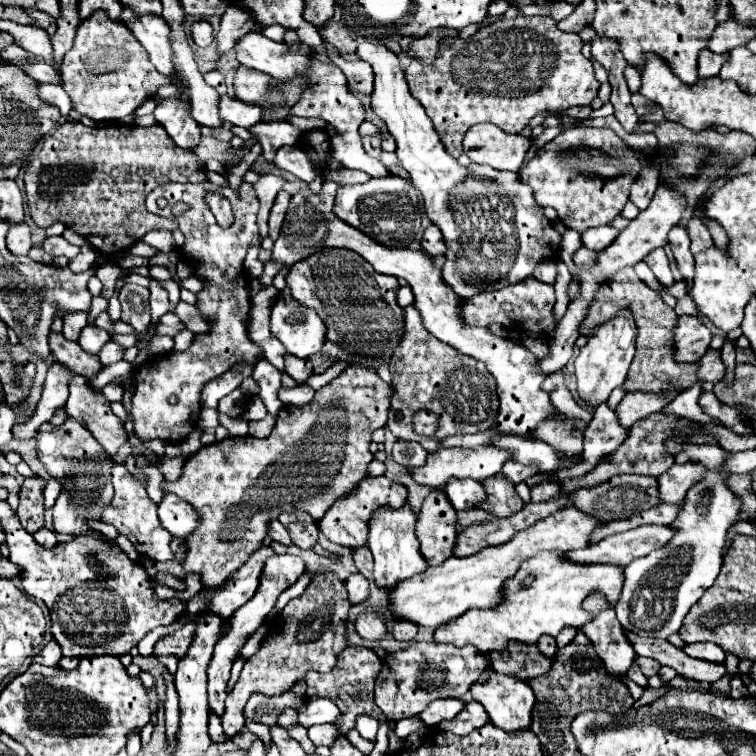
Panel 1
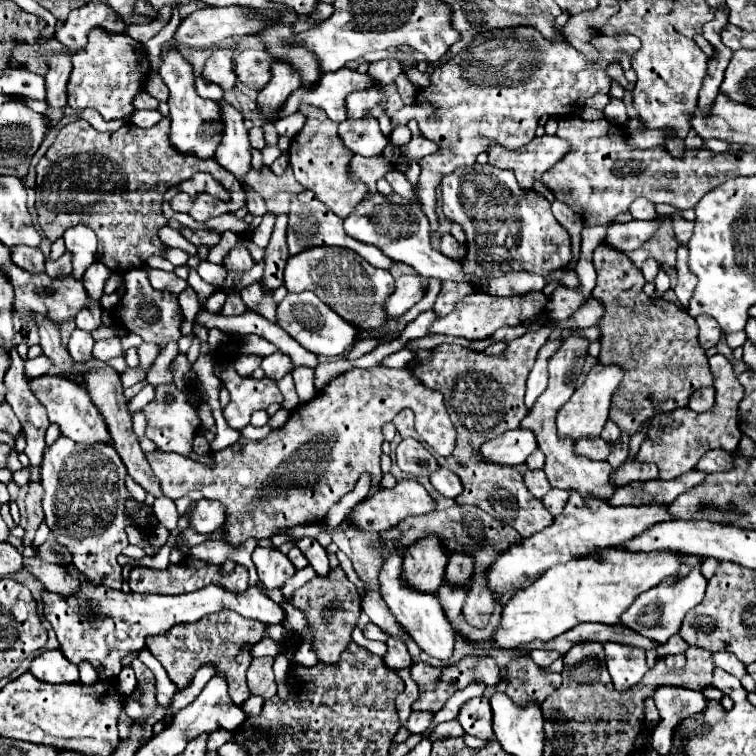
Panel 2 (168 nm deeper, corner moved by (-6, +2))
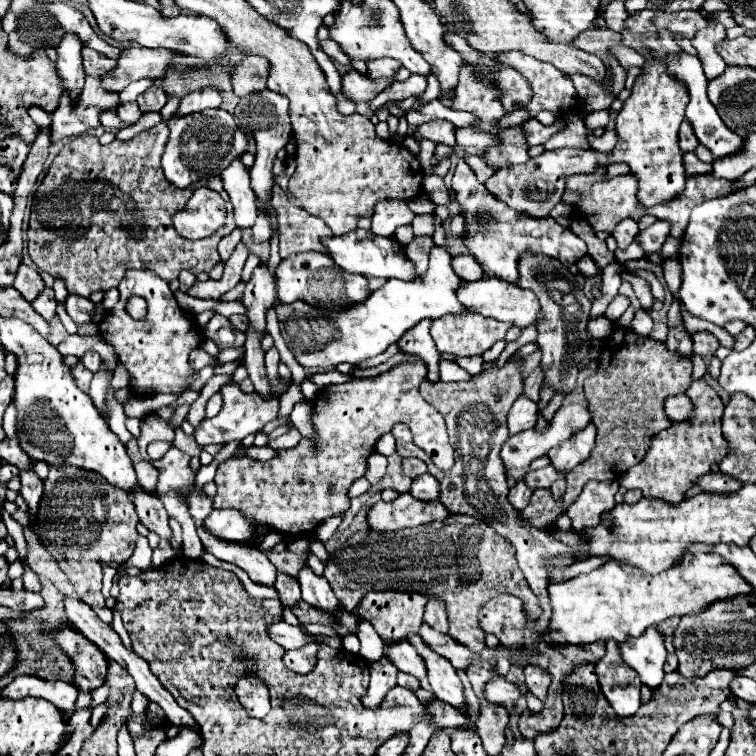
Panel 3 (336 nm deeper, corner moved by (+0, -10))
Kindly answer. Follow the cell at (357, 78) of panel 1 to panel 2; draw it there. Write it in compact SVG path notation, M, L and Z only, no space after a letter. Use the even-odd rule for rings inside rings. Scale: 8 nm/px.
M379 60L379 62L371 62L367 74L377 82L377 86L383 88L383 86L391 84L397 76L401 76L403 70L397 60Z

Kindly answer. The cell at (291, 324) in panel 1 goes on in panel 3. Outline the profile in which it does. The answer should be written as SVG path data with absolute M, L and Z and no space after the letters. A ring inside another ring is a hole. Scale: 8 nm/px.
M433 246L433 258L421 280L387 280L365 300L343 310L321 310L301 300L293 304L277 304L275 310L281 322L281 334L297 362L305 368L333 368L341 362L355 364L381 354L425 318L435 320L447 314L457 316L467 312L457 300L457 284L461 284L461 278L451 268L451 254Z

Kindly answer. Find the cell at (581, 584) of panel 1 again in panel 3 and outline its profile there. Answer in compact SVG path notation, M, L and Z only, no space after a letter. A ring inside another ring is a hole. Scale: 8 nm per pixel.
M687 554L677 566L671 566L657 576L641 572L627 574L617 560L609 560L589 574L579 574L567 582L549 586L553 616L549 632L543 638L559 644L591 644L609 638L625 642L629 636L637 638L649 626L655 626L665 618L703 612L709 604L739 594L747 596L755 594L755 590L741 578L737 568L717 554Z

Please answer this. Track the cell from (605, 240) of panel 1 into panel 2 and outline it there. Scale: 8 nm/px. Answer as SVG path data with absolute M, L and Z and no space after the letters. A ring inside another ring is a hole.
M631 220L631 222L615 222L607 228L607 244L617 248L619 252L631 252L639 248L645 240L649 240L657 230L657 222L641 222L641 220Z

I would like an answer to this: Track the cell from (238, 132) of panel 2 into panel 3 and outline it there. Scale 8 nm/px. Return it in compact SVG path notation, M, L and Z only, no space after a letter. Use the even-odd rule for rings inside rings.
M233 160L231 166L227 166L221 172L223 184L225 184L225 192L231 198L233 210L235 210L235 224L245 230L245 228L253 228L255 218L259 214L257 210L257 198L255 192L249 186L249 170L241 164L241 160Z

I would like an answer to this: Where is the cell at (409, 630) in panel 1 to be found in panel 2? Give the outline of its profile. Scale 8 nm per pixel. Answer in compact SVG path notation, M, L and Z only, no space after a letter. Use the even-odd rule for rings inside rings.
M391 636L387 640L387 656L383 658L383 662L385 662L387 668L393 668L393 670L409 668L411 666L411 656L407 652L407 644L401 638Z

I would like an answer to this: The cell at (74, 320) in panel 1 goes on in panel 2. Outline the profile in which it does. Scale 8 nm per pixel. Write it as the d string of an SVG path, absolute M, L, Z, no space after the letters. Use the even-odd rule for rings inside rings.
M75 328L75 330L71 332L67 350L69 350L69 354L73 356L75 362L79 362L79 360L89 360L89 358L91 358L93 344L95 344L95 340L93 340L93 336L91 336L89 332Z

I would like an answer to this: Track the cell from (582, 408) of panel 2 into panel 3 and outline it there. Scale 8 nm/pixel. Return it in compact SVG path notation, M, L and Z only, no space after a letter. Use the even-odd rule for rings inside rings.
M589 424L585 430L577 432L571 440L561 442L557 448L549 450L547 456L551 460L551 466L563 474L571 472L577 464L581 464L589 456L593 442L595 442L595 426Z

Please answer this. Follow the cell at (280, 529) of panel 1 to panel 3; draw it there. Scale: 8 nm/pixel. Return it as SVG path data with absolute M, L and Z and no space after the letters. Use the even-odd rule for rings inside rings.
M279 574L277 582L275 582L275 590L279 594L279 600L283 606L295 606L301 600L301 592L299 592L299 584L297 580L293 580L287 574Z

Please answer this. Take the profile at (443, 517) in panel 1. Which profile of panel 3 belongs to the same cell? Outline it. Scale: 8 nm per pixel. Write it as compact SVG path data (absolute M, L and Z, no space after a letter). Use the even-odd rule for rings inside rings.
M367 592L363 596L363 600L357 606L359 618L369 622L377 634L381 636L381 640L385 644L389 644L389 640L407 640L413 632L417 632L417 628L423 622L423 610L427 604L427 596L421 594L411 594L411 592Z

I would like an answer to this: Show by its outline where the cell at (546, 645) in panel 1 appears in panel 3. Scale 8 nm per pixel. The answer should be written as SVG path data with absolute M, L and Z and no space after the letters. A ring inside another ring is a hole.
M525 666L525 684L531 694L535 694L541 702L545 702L547 688L551 684L551 674L547 674L537 666Z

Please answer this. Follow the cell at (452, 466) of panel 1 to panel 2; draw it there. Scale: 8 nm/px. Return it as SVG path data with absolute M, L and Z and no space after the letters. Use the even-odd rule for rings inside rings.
M511 430L503 432L493 440L487 440L479 446L479 456L487 462L499 466L519 466L527 456L537 448L537 440L529 430Z

